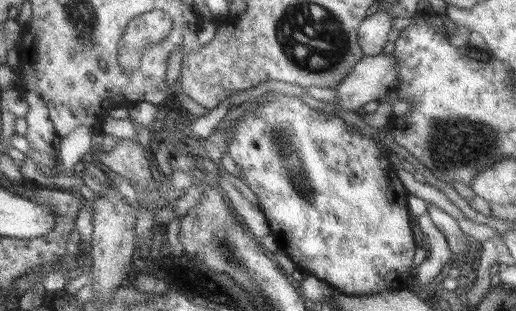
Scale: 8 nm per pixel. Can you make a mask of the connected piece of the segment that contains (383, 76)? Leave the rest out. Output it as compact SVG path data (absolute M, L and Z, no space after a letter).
M380 52L374 56L364 56L354 65L350 75L336 85L337 109L358 111L370 101L380 101L395 90L398 84L398 68L394 53Z

